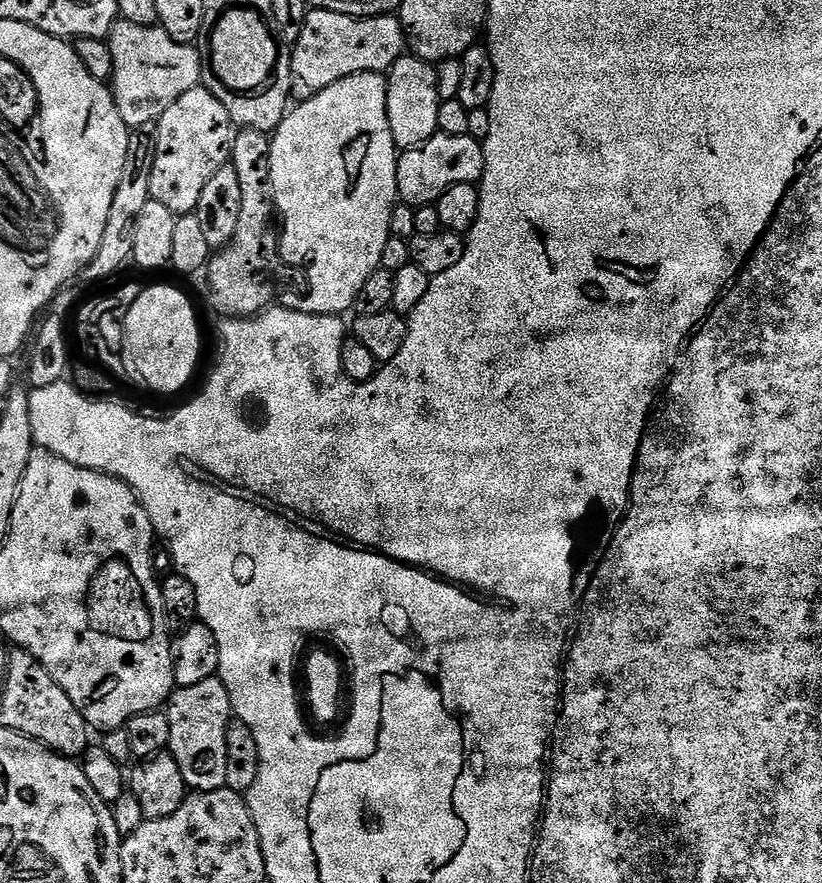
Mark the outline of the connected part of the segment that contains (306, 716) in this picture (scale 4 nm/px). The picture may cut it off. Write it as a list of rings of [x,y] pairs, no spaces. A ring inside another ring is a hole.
[[[315,632],[314,634],[298,634],[293,647],[292,665],[294,711],[300,726],[314,724],[316,734],[320,732],[338,732],[348,730],[346,726],[346,706],[354,700],[356,690],[356,668],[354,653],[344,640],[336,640],[331,635]]]

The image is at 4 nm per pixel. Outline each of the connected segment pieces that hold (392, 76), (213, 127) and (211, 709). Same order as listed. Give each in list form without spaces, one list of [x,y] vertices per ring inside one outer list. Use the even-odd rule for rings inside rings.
[[[405,54],[397,58],[394,66],[388,69],[386,79],[386,114],[390,122],[390,134],[397,149],[413,148],[437,135],[441,99],[435,67],[427,60],[419,60],[416,56]]]
[[[197,86],[182,94],[170,110],[160,115],[156,124],[154,174],[150,174],[152,199],[162,202],[162,206],[169,208],[176,217],[195,213],[206,182],[218,174],[223,164],[229,163],[233,139],[230,114],[213,92]]]
[[[219,675],[206,678],[206,682],[198,682],[194,686],[176,688],[168,698],[166,705],[170,722],[170,742],[167,751],[171,752],[174,762],[178,762],[178,770],[182,770],[182,778],[189,789],[197,792],[213,792],[226,785],[226,730],[228,723],[234,719],[230,694],[226,694],[226,686]]]

